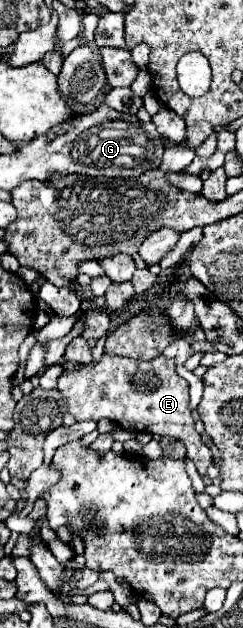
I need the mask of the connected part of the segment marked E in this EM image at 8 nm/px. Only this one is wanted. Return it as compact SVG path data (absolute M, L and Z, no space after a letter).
M107 356L97 364L85 364L77 372L63 372L59 378L59 392L67 404L67 412L77 420L111 420L119 428L129 428L133 432L151 432L157 436L171 436L185 444L187 458L191 458L199 474L207 472L211 464L211 450L201 442L201 436L195 432L193 418L189 412L189 392L187 380L175 372L175 362L163 356L141 362L133 358Z

